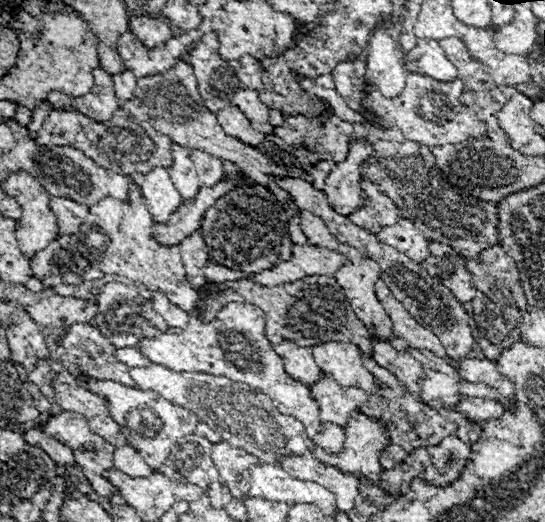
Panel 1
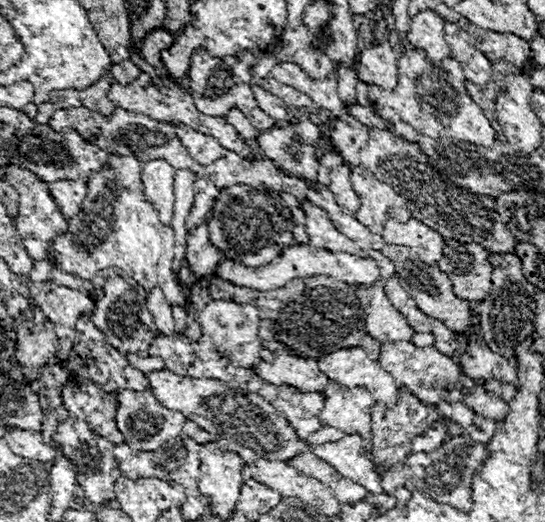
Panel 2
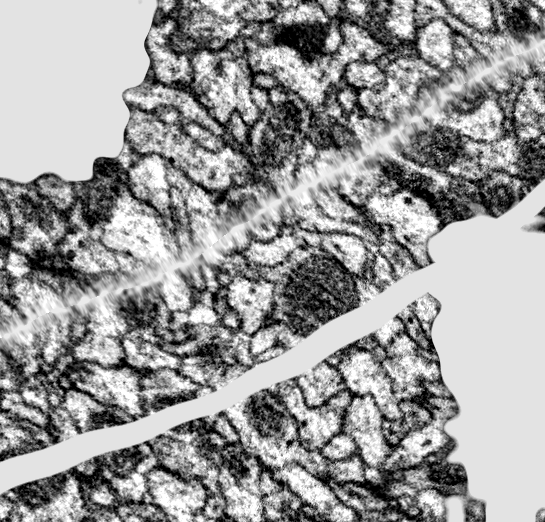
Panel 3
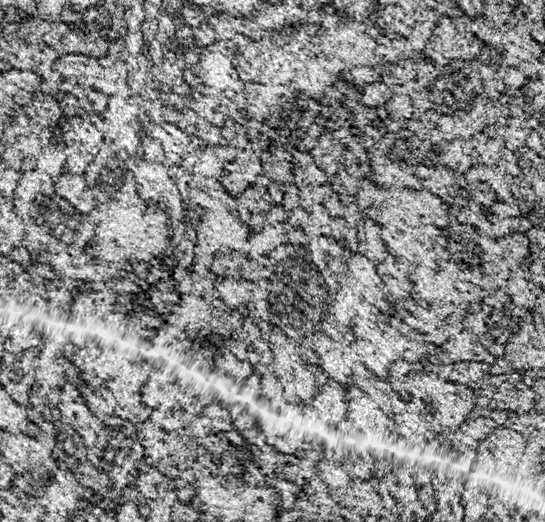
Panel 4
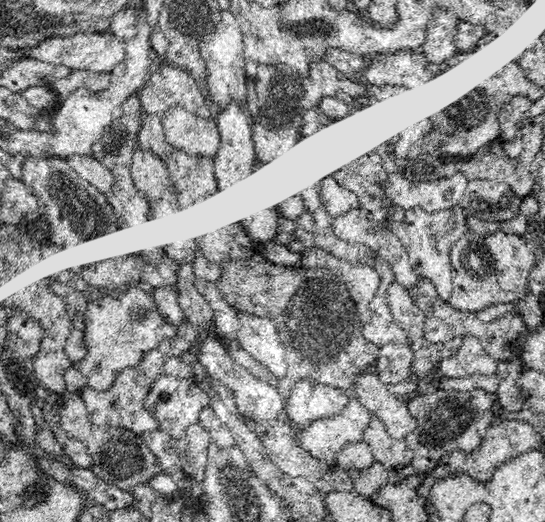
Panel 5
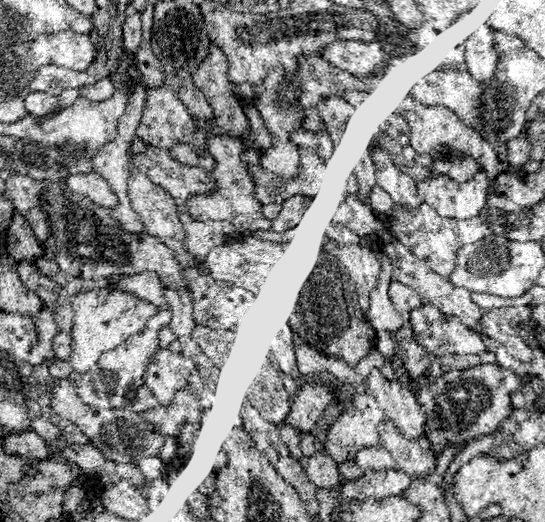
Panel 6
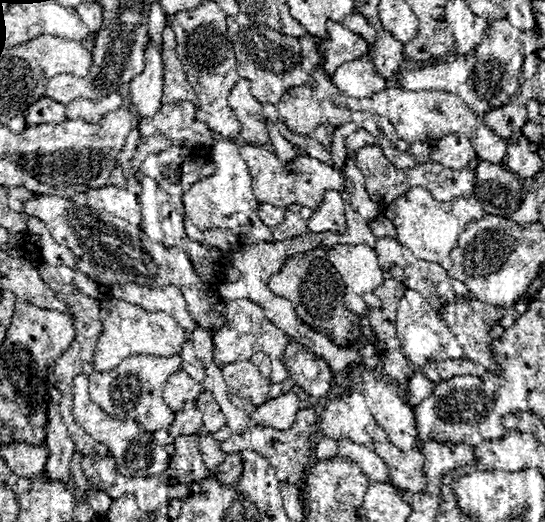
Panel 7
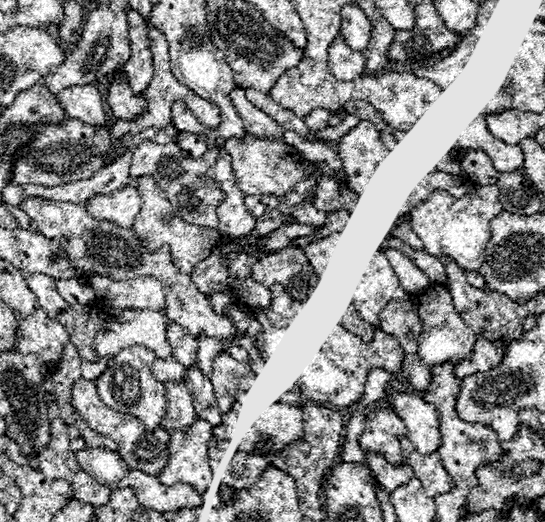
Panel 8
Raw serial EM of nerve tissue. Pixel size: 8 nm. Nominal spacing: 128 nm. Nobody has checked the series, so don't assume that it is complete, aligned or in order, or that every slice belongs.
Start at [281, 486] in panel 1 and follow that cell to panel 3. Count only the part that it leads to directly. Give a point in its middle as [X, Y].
[314, 492]

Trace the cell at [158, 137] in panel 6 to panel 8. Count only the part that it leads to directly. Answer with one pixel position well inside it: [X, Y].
[124, 105]

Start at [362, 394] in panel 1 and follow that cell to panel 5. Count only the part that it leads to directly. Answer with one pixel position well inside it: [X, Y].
[394, 455]

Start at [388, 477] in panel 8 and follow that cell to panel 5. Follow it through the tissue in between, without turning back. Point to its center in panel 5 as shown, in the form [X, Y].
[357, 456]

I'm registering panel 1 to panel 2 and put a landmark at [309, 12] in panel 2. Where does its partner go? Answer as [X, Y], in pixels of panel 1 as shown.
[311, 21]

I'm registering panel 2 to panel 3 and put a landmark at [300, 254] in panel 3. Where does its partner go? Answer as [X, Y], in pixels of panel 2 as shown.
[301, 275]

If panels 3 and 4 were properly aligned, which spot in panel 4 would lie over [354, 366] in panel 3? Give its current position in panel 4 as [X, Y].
[325, 356]

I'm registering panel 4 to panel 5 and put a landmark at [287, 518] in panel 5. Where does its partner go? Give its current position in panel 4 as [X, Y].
[298, 503]

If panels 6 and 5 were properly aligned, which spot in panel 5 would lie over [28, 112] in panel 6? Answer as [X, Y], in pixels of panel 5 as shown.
[27, 104]

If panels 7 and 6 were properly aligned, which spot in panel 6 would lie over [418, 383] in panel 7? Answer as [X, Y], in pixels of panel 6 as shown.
[434, 377]

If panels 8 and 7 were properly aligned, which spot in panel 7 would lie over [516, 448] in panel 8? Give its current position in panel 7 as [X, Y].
[507, 461]

